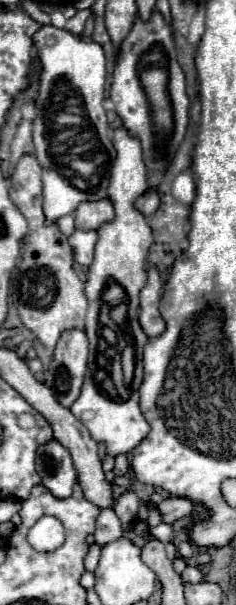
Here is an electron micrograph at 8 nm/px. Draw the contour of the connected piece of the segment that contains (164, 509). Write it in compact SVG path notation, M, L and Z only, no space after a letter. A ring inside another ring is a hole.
M170 497L170 499L164 499L160 505L158 505L160 513L162 513L162 521L166 523L174 523L182 517L188 517L192 515L194 511L194 503L186 497Z

